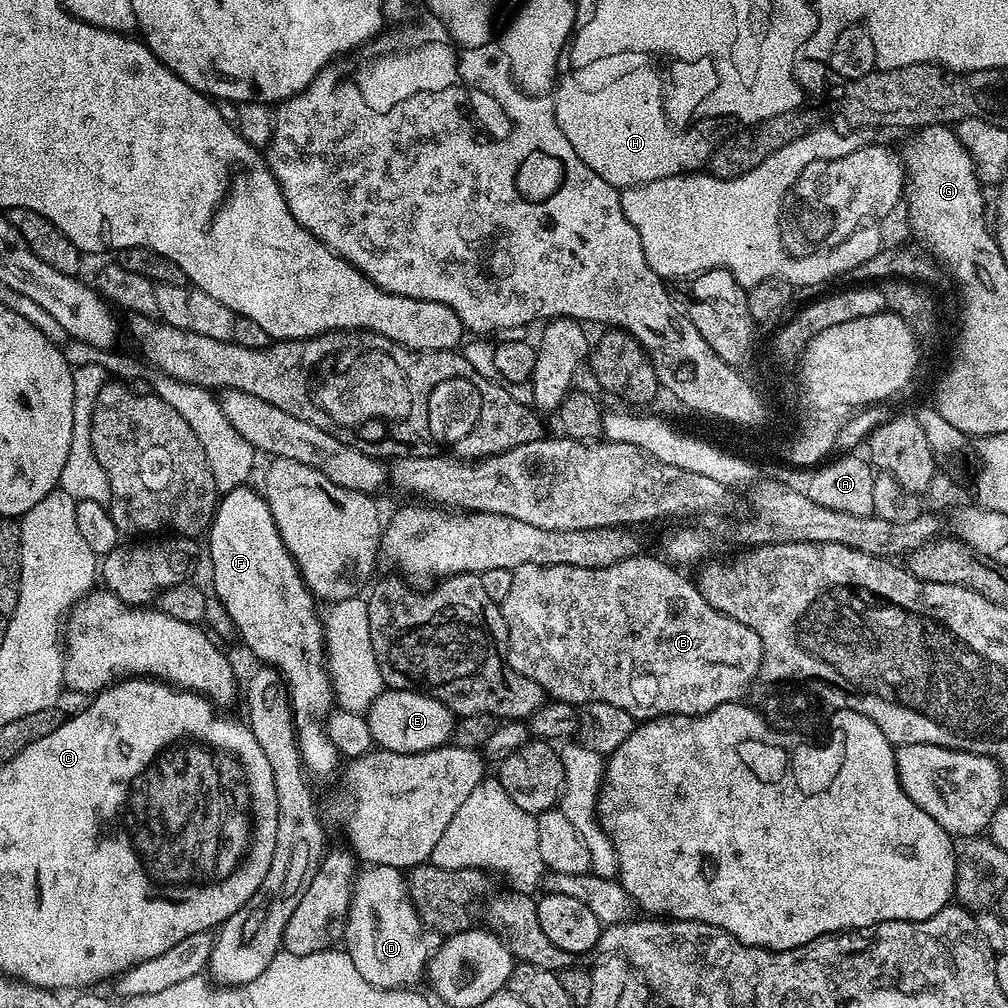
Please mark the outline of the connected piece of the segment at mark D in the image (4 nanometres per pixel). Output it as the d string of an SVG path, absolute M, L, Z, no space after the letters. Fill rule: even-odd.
M364 866L356 873L352 881L352 897L348 907L348 921L344 923L343 947L348 953L350 962L354 962L354 970L379 988L408 988L416 986L419 980L425 979L428 962L434 951L433 933L422 922L418 910L408 892L408 881L405 873L394 866Z

